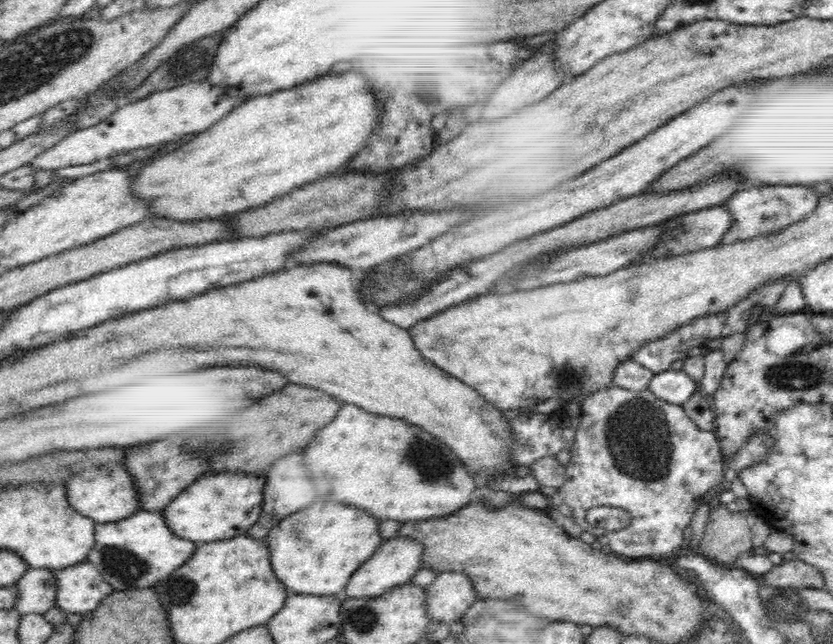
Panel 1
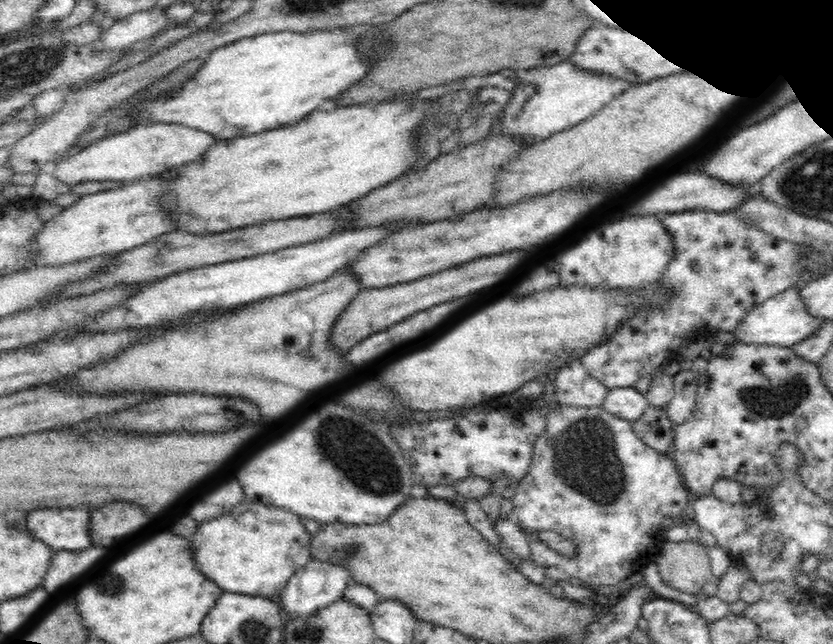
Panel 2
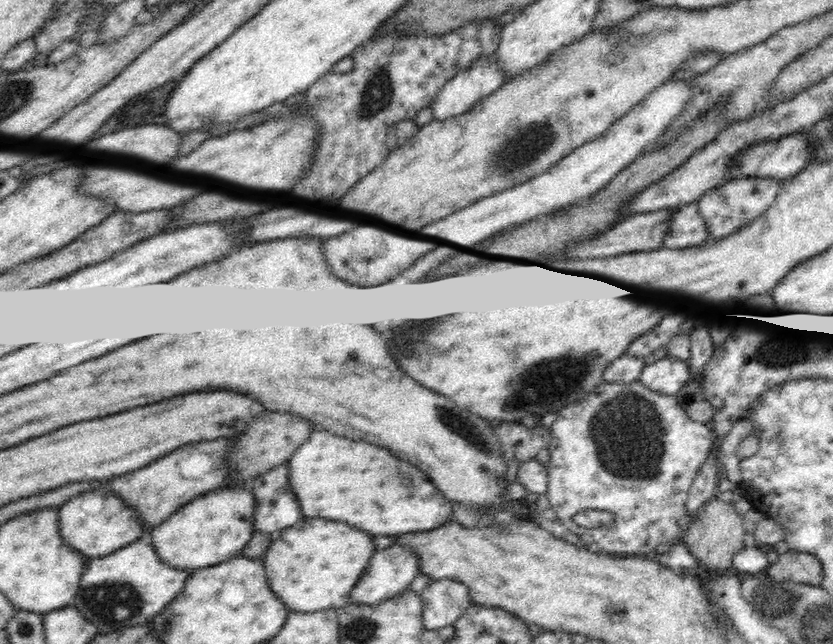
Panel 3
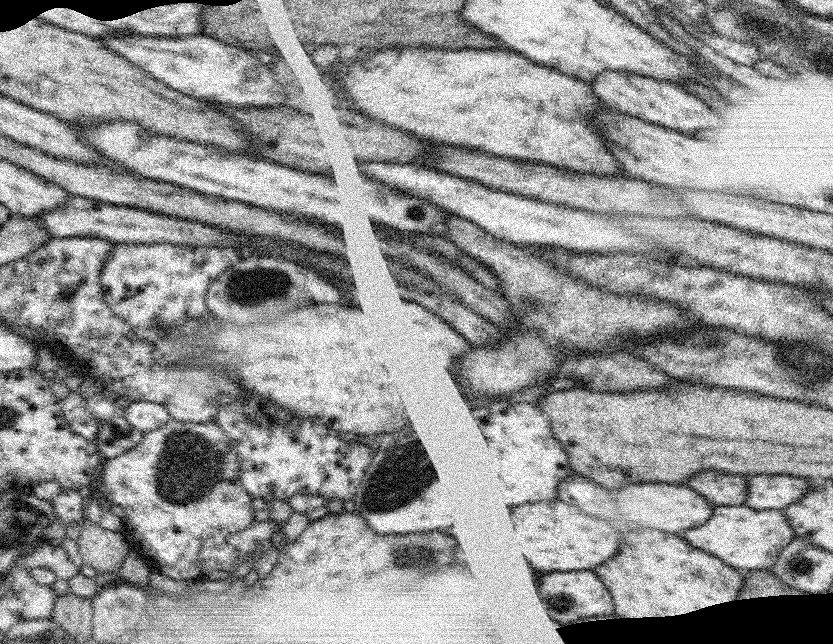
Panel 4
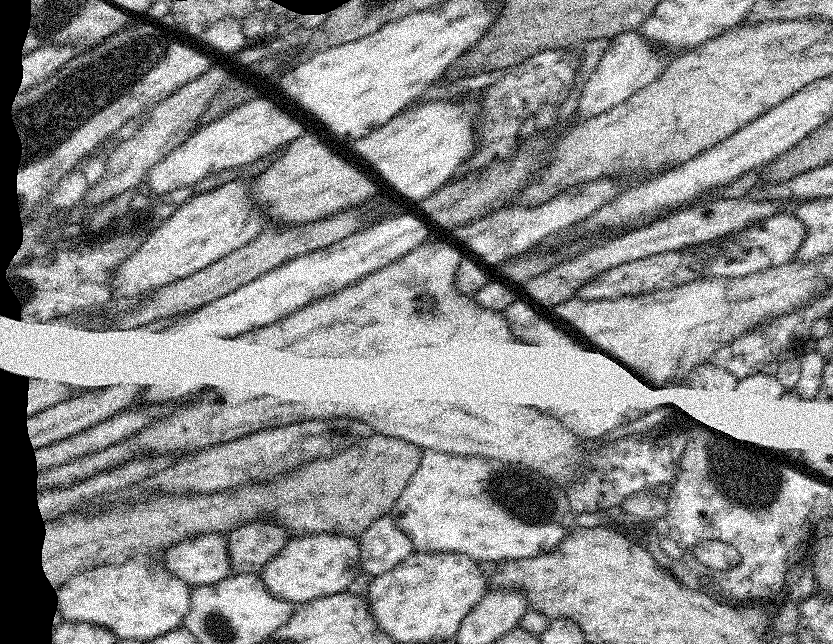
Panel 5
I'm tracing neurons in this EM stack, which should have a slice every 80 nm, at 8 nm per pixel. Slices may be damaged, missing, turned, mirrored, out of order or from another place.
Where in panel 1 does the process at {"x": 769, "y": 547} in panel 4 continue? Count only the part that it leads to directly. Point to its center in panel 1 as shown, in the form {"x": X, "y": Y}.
{"x": 131, "y": 554}

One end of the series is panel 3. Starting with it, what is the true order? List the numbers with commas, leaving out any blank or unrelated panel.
3, 1, 5, 2, 4

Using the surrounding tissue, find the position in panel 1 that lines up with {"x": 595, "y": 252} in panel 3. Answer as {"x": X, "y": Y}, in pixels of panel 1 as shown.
{"x": 623, "y": 260}

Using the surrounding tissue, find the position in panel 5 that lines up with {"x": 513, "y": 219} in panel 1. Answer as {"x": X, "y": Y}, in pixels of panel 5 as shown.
{"x": 610, "y": 222}

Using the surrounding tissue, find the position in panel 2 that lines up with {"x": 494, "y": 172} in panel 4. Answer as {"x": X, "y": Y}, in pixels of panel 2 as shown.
{"x": 323, "y": 221}

